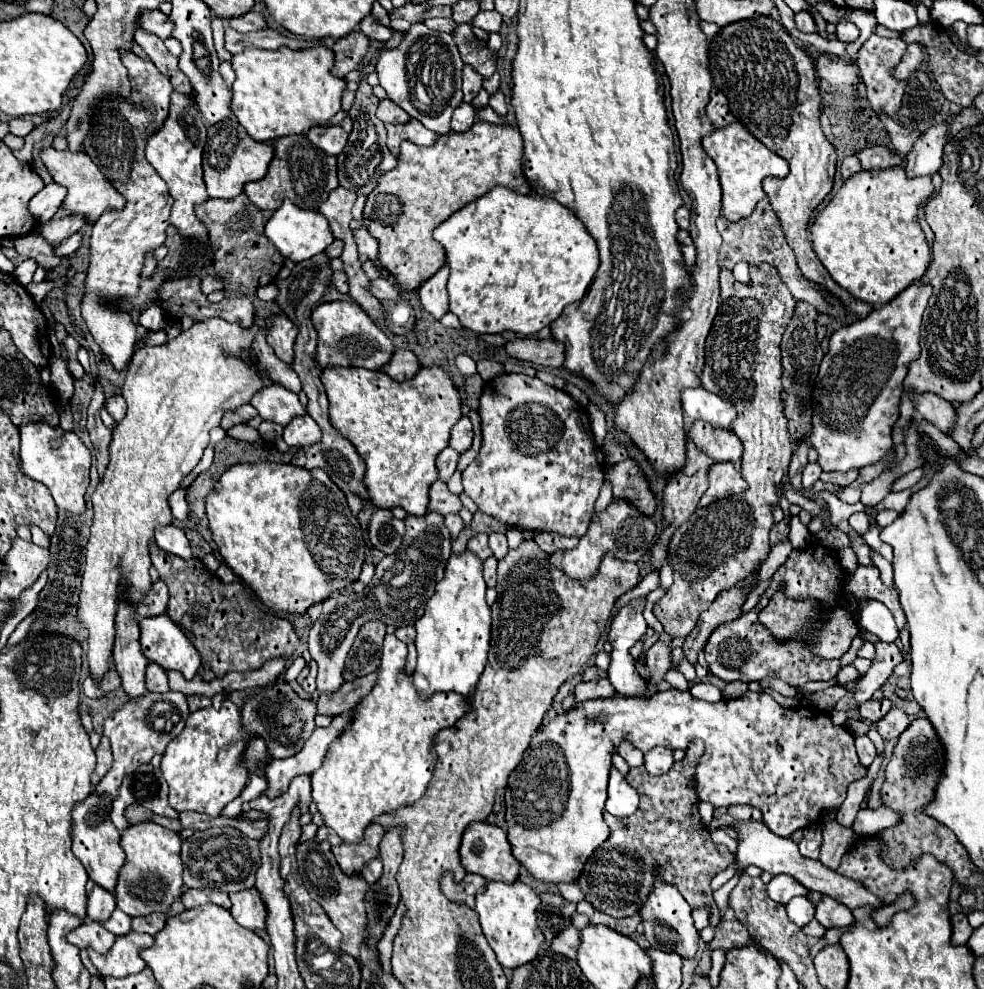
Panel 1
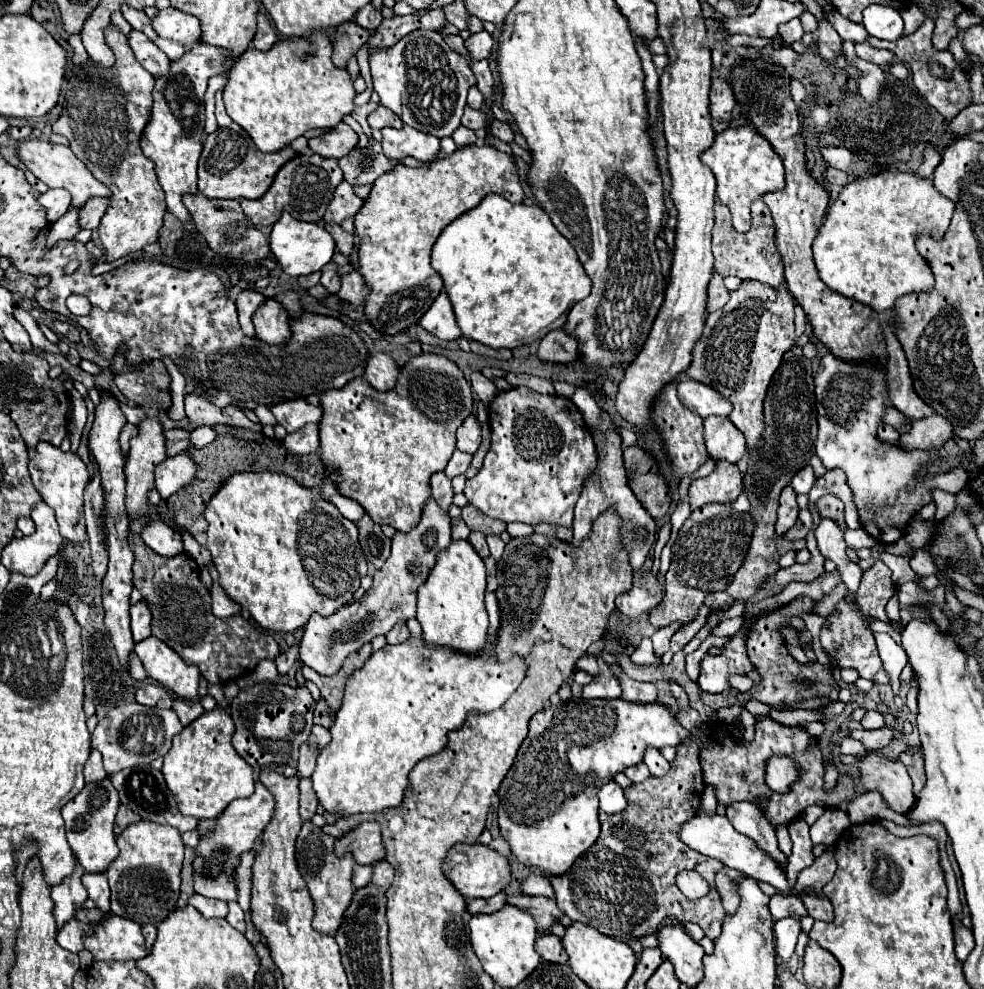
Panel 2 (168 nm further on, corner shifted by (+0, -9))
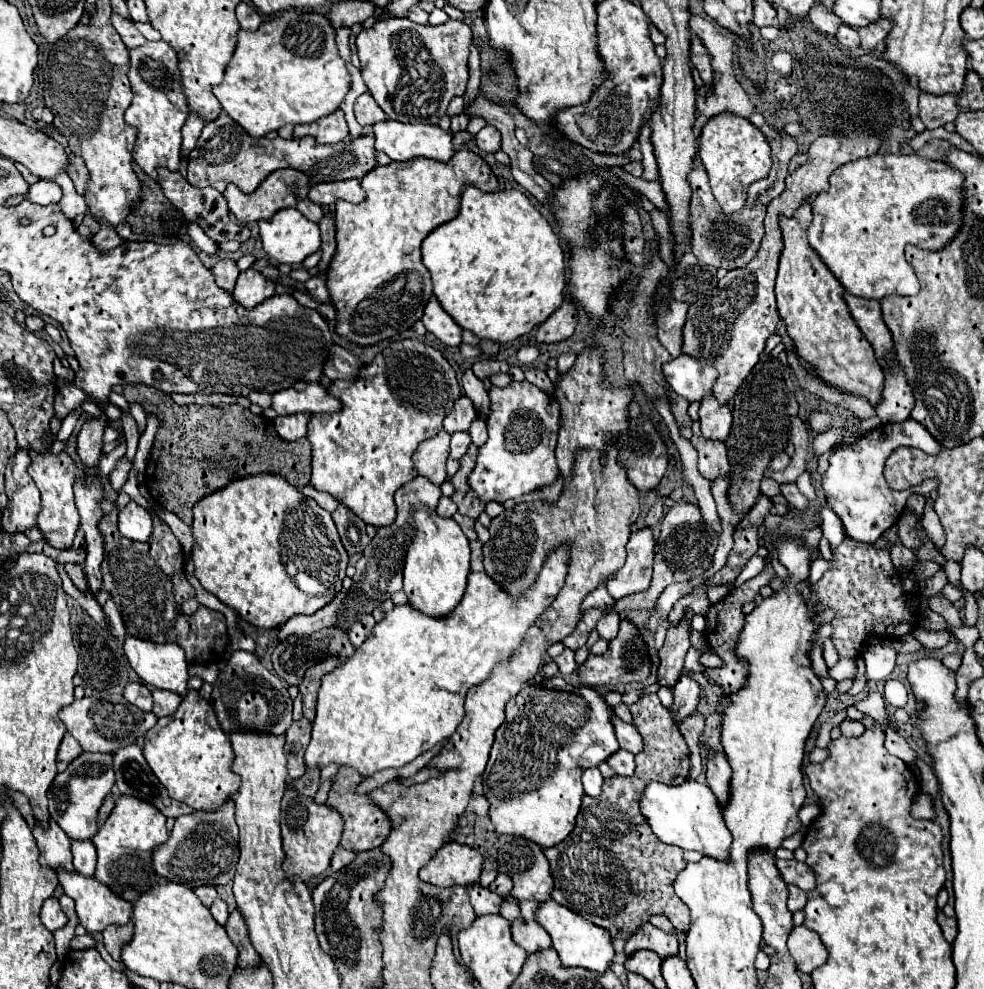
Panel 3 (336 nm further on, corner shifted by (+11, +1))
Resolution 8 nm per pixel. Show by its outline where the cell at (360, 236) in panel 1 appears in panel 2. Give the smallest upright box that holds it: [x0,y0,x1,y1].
[323,223,353,255]

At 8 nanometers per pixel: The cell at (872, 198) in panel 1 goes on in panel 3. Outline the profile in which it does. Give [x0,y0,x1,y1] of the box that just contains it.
[806,155,962,299]

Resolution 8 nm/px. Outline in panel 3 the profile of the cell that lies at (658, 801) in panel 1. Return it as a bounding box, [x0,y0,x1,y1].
[544,693,690,939]

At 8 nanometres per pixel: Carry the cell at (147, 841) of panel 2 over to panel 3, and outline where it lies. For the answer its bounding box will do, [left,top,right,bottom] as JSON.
[92,797,170,903]

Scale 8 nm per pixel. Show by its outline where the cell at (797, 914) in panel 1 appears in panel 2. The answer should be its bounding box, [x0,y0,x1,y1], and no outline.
[775,917,801,963]

